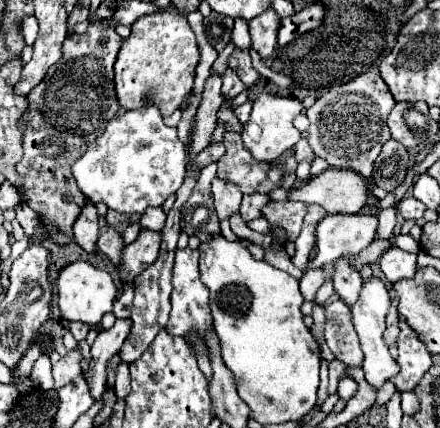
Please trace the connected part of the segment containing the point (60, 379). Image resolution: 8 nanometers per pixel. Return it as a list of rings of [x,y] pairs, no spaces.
[[[80,350],[68,352],[60,362],[52,364],[52,376],[54,376],[54,390],[60,390],[68,382],[72,382],[80,374]]]

